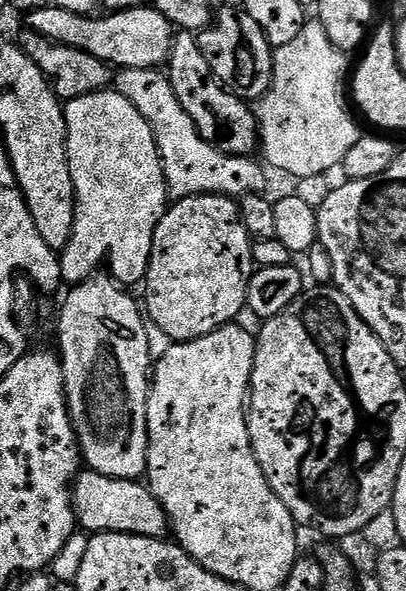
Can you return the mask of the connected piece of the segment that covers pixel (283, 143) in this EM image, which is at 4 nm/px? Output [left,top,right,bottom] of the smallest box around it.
[255,18,359,181]

